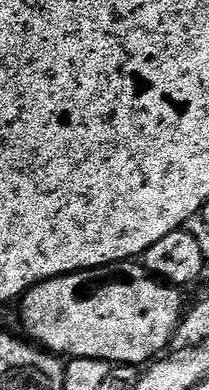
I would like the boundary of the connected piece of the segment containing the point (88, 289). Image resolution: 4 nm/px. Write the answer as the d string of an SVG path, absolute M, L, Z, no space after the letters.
M140 264L104 265L101 269L84 269L81 273L69 273L66 277L53 277L49 281L38 283L20 298L21 325L25 328L24 336L34 345L48 349L62 359L99 359L114 366L145 367L170 348L173 333L183 316L181 293L180 288L143 275Z

